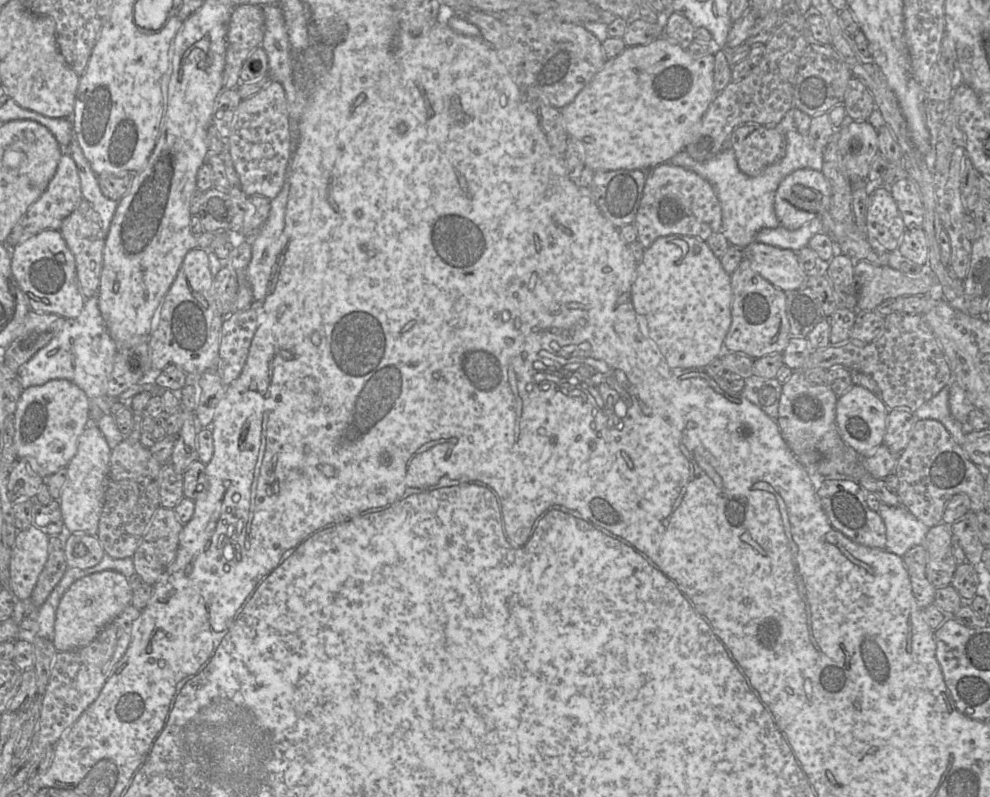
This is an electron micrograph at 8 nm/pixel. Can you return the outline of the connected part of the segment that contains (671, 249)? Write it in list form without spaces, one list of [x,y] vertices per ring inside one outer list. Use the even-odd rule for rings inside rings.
[[[675,234],[663,236],[644,249],[631,288],[632,303],[636,313],[640,314],[646,324],[649,340],[669,367],[703,370],[712,360],[722,355],[730,325],[730,277],[708,244],[696,237]]]

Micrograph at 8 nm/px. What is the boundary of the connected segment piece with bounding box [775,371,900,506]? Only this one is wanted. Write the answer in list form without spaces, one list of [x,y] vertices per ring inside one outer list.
[[[793,371],[790,378],[782,385],[778,417],[775,420],[787,447],[811,476],[815,490],[822,479],[852,480],[857,481],[863,490],[873,493],[880,503],[888,506],[900,505],[897,494],[887,489],[883,479],[876,479],[867,473],[860,463],[861,455],[841,439],[836,425],[837,399],[838,396],[826,384],[812,384],[806,379],[804,371]]]

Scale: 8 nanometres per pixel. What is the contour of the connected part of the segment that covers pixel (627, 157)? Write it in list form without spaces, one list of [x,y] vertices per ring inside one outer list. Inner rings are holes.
[[[662,36],[649,44],[627,47],[618,56],[606,60],[602,69],[593,77],[584,89],[575,97],[575,99],[561,109],[565,128],[570,139],[576,139],[582,149],[584,166],[595,171],[613,171],[613,170],[641,170],[648,171],[654,167],[668,163],[669,160],[683,151],[685,146],[691,141],[691,128],[701,119],[717,93],[714,90],[714,65],[715,57],[709,53],[702,57],[693,57],[687,49],[683,49],[678,44]]]

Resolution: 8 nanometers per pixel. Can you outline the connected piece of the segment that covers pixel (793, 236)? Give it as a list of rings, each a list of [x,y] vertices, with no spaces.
[[[821,216],[805,223],[796,230],[788,230],[781,225],[776,228],[763,228],[755,236],[757,242],[776,246],[782,249],[791,249],[798,252],[808,246],[809,240],[823,231]]]

